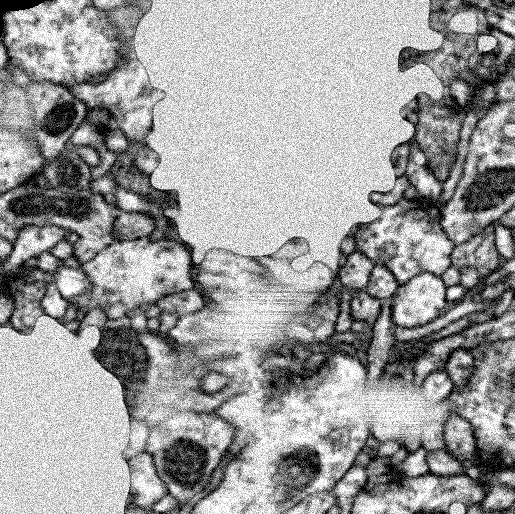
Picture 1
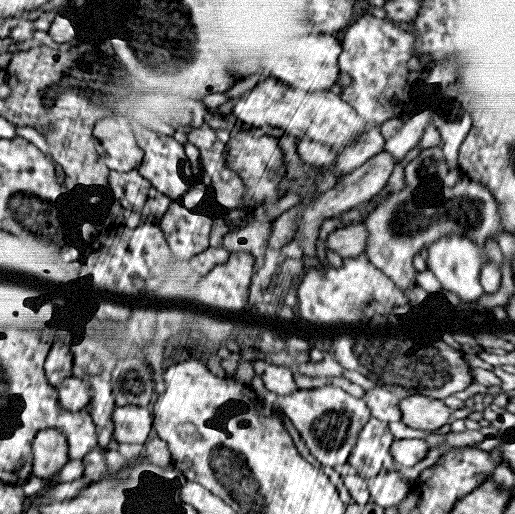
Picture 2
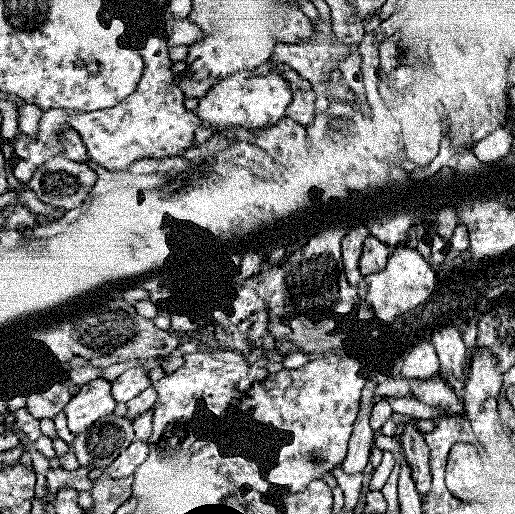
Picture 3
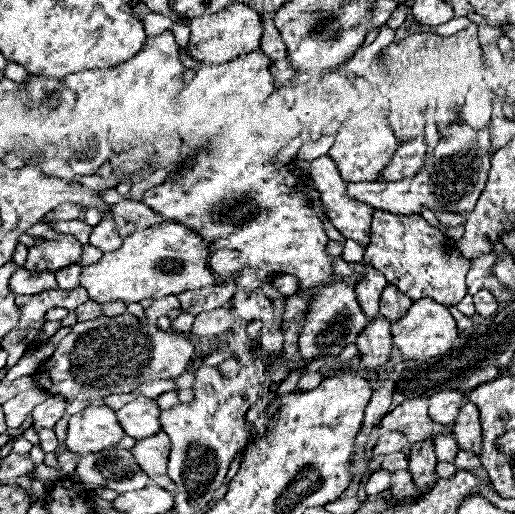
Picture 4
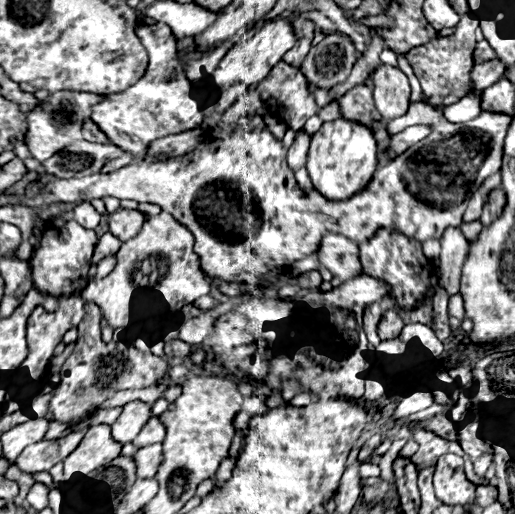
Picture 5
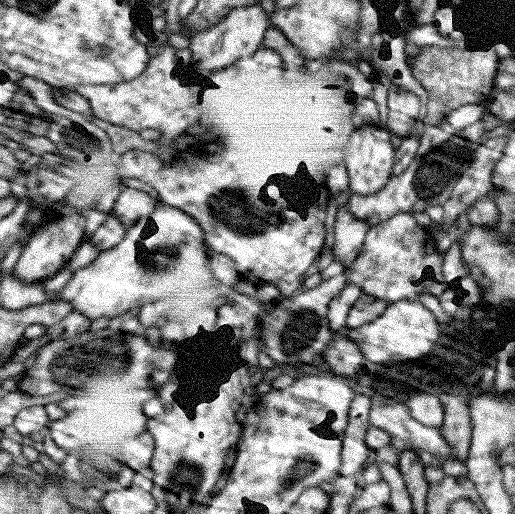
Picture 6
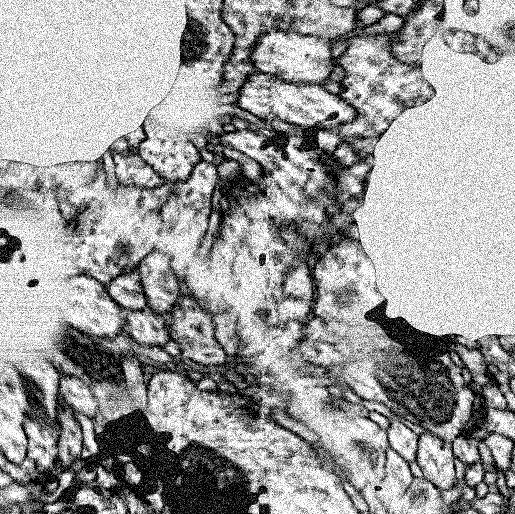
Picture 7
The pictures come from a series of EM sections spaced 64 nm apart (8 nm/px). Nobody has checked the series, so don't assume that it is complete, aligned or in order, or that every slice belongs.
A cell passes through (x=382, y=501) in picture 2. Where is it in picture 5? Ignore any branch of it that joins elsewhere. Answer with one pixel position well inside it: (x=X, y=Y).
(x=138, y=498)

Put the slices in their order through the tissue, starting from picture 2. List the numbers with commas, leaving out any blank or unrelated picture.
2, 1, 7, 4, 6, 3, 5

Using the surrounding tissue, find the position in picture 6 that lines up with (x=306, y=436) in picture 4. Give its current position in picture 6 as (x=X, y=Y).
(x=299, y=425)

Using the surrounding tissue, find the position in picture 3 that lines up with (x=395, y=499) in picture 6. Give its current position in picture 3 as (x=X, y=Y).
(x=400, y=472)

